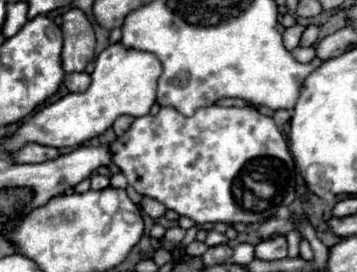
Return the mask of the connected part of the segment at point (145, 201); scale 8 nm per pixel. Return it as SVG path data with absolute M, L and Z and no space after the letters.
M142 198L142 200L140 200L140 210L142 210L144 214L148 214L152 220L156 220L156 218L160 218L160 216L166 214L166 208L164 208L160 202L152 200L152 198Z

